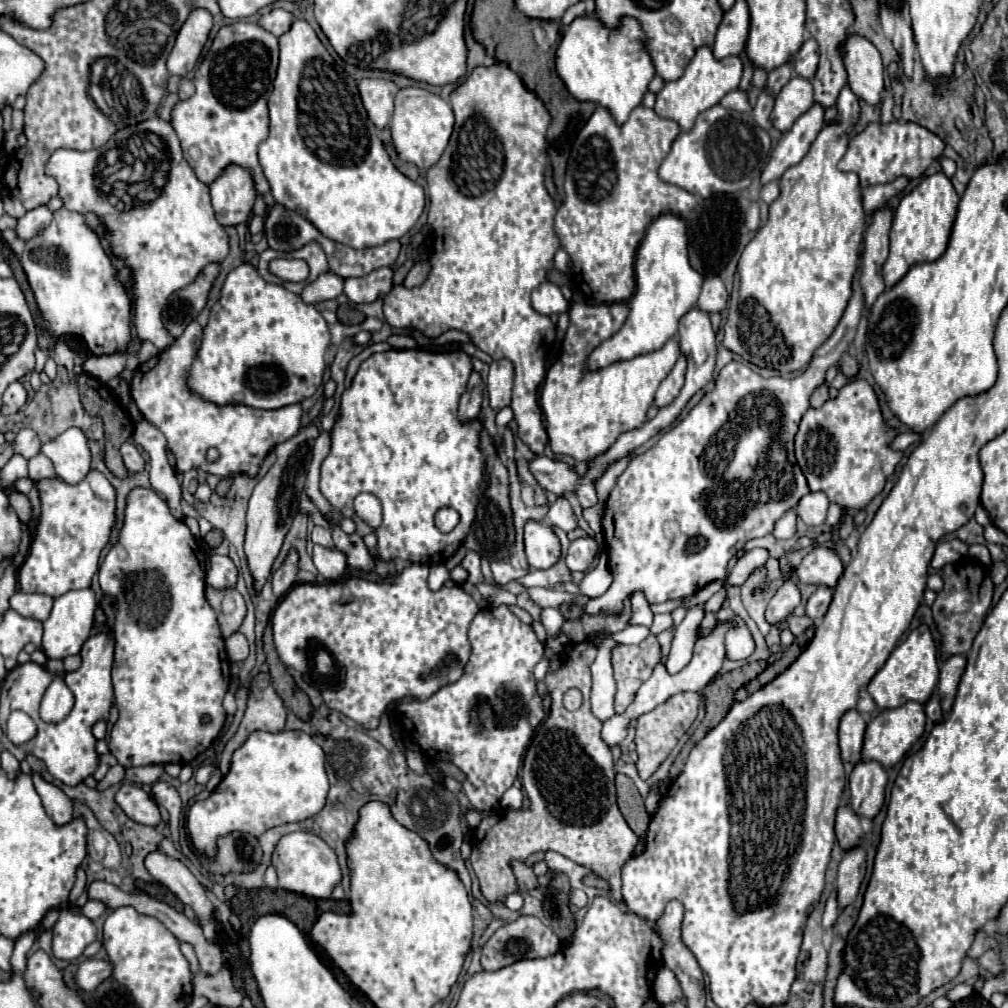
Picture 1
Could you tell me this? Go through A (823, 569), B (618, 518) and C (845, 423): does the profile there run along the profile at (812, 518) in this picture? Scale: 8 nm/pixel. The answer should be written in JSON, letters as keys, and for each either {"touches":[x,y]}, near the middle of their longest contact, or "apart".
{"A":"apart","B":{"touches":[800,498]},"C":{"touches":[821,492]}}

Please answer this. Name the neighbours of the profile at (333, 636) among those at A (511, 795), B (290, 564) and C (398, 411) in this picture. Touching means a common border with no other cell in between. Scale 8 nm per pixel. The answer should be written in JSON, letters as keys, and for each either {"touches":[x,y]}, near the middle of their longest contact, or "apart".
{"A":"apart","B":{"touches":[288,590]},"C":{"touches":[420,563]}}

